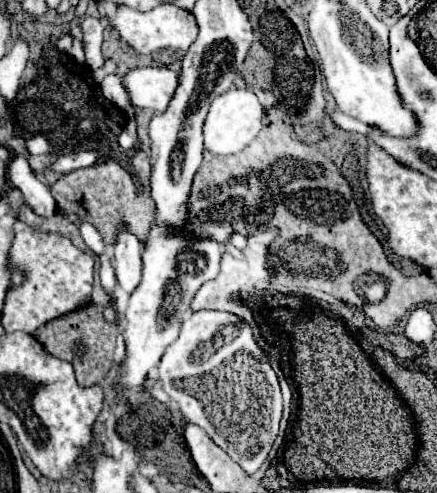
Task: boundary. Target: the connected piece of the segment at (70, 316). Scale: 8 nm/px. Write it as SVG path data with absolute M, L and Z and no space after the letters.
M95 259L95 281L93 281L91 305L81 307L81 309L77 309L77 311L71 311L71 313L67 313L67 315L61 315L61 317L51 319L47 325L43 325L41 329L37 329L37 331L33 333L33 337L39 339L39 343L41 343L51 355L59 357L59 355L63 353L63 359L75 363L75 371L77 371L77 365L79 365L81 359L75 359L75 355L73 355L73 351L71 351L75 339L83 339L83 343L87 343L89 349L99 347L99 349L103 351L103 349L113 349L111 343L115 343L117 333L121 333L121 321L119 321L119 319L113 321L113 323L105 321L103 309L105 309L107 305L111 305L111 297L109 297L107 293L99 293L99 259Z

